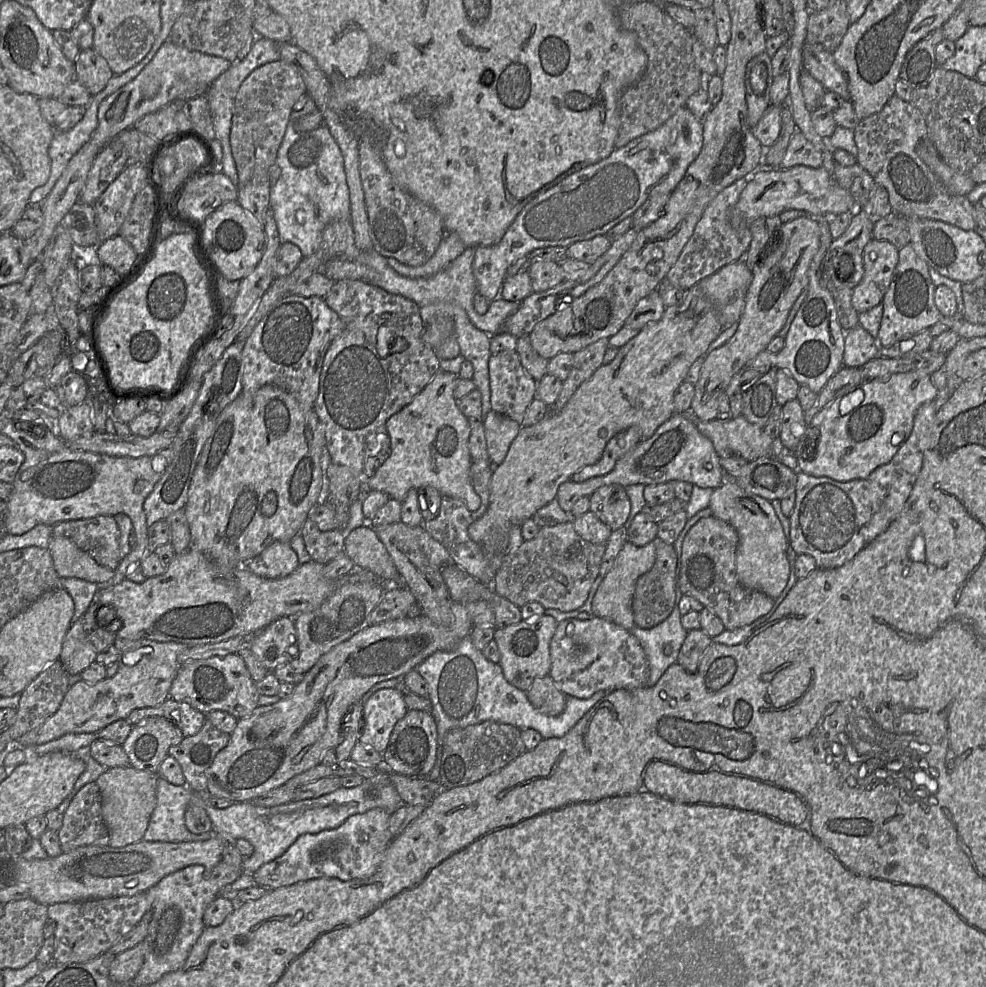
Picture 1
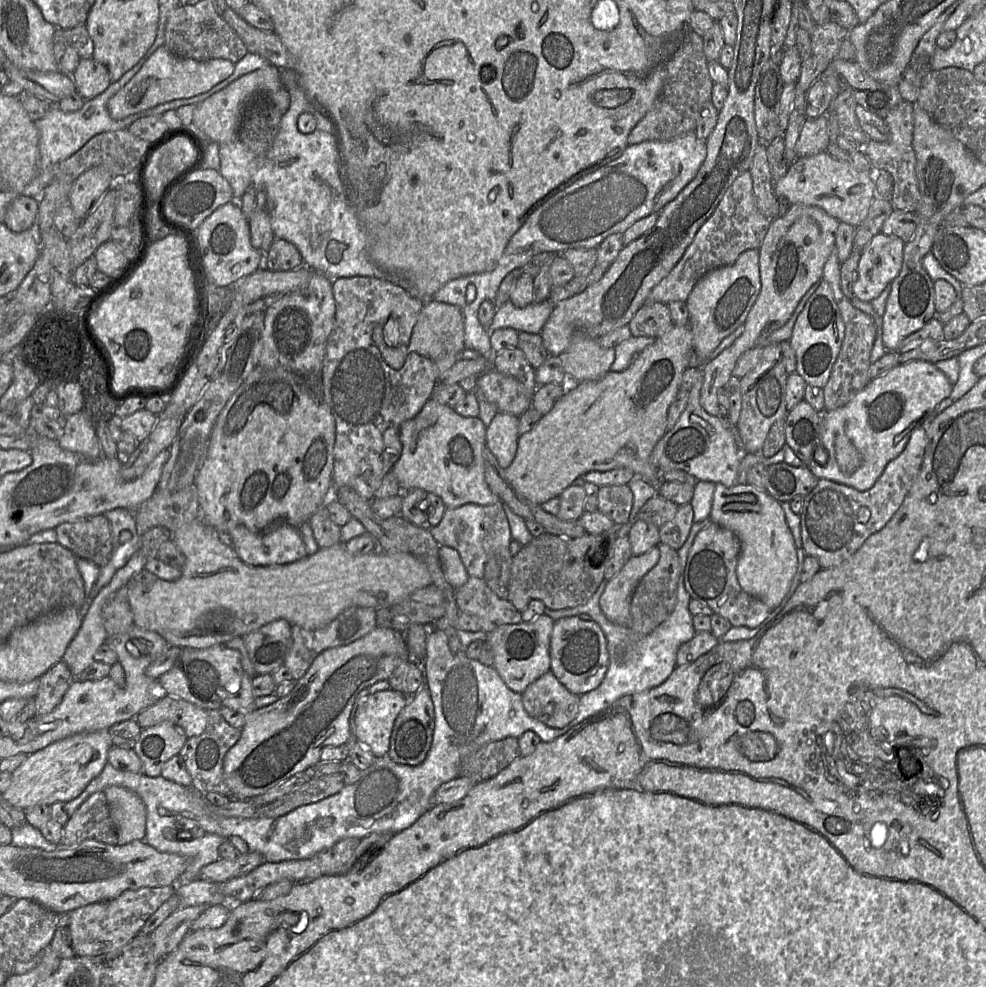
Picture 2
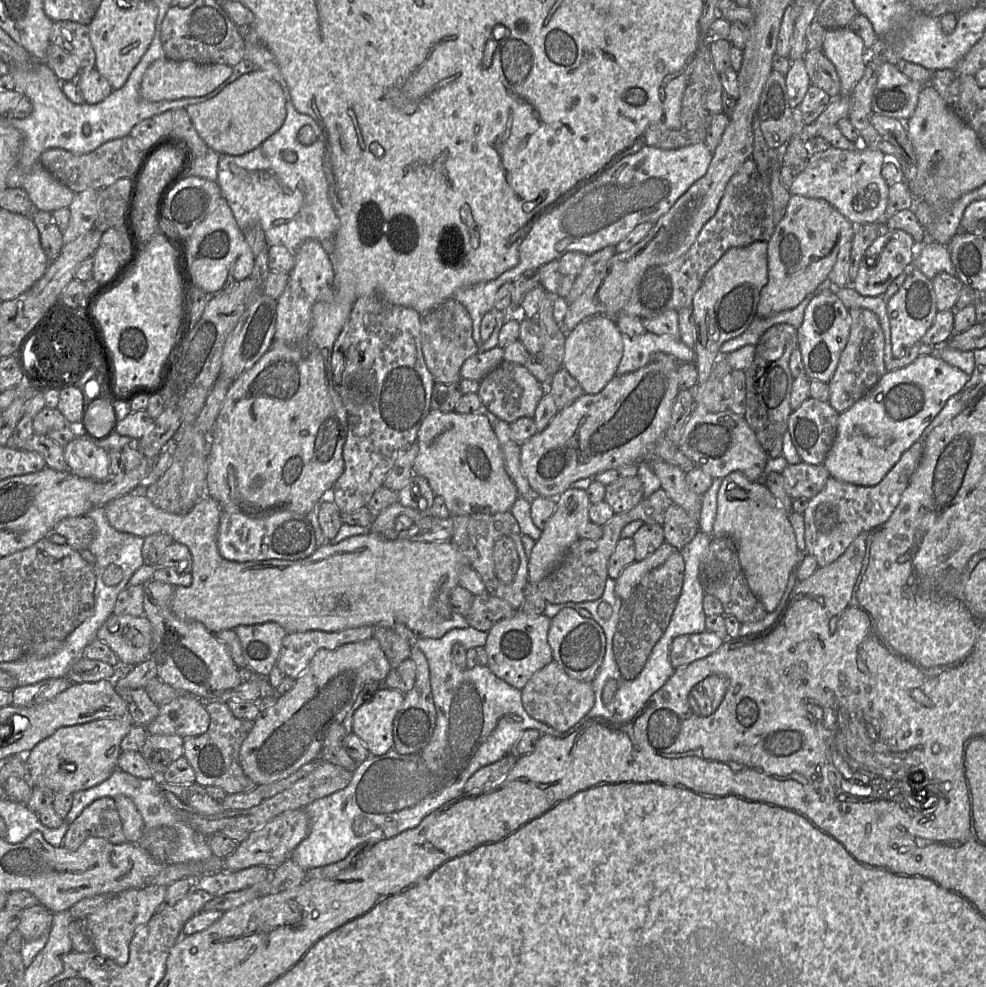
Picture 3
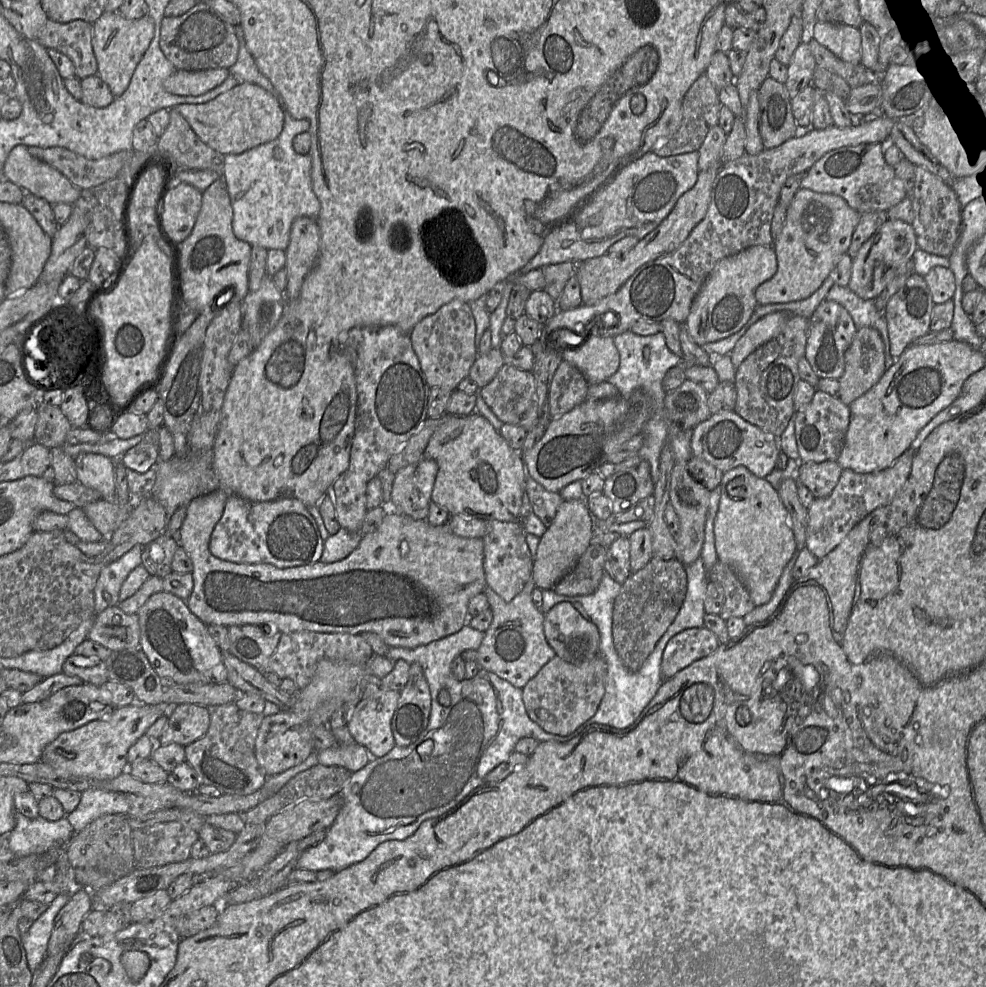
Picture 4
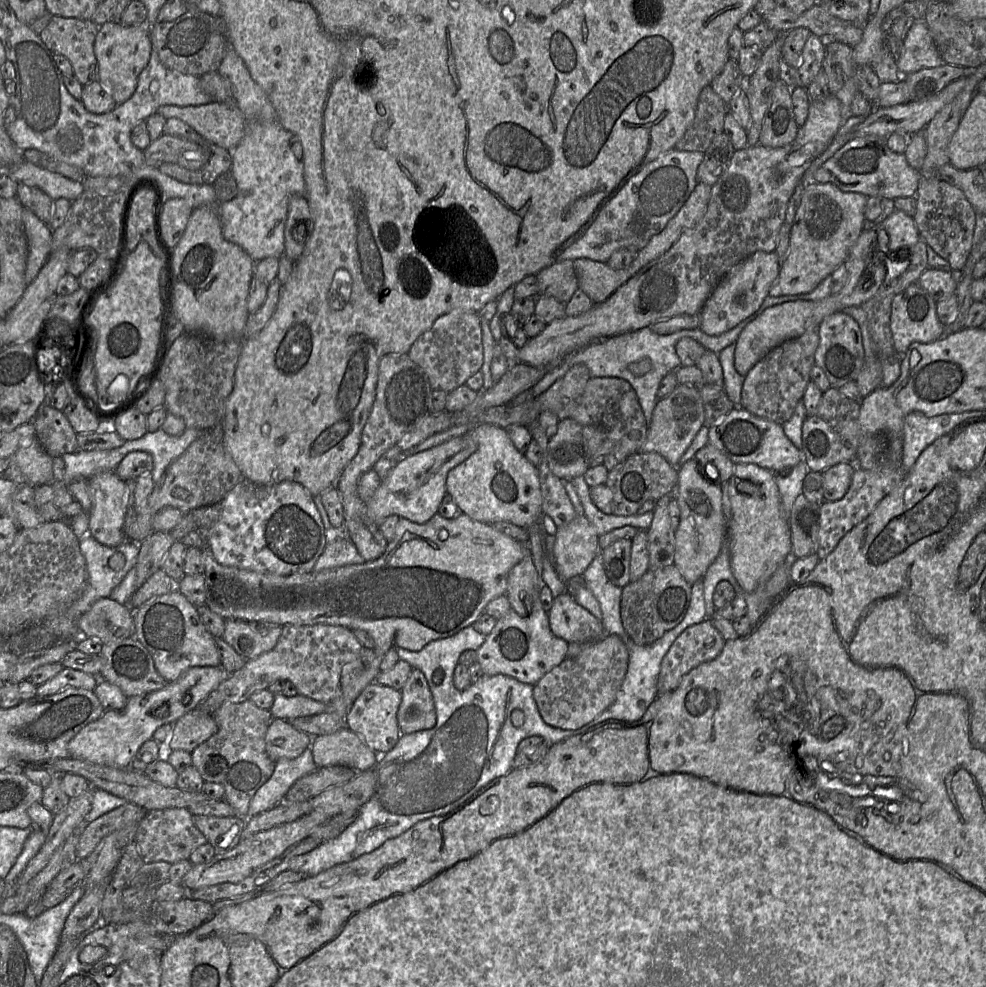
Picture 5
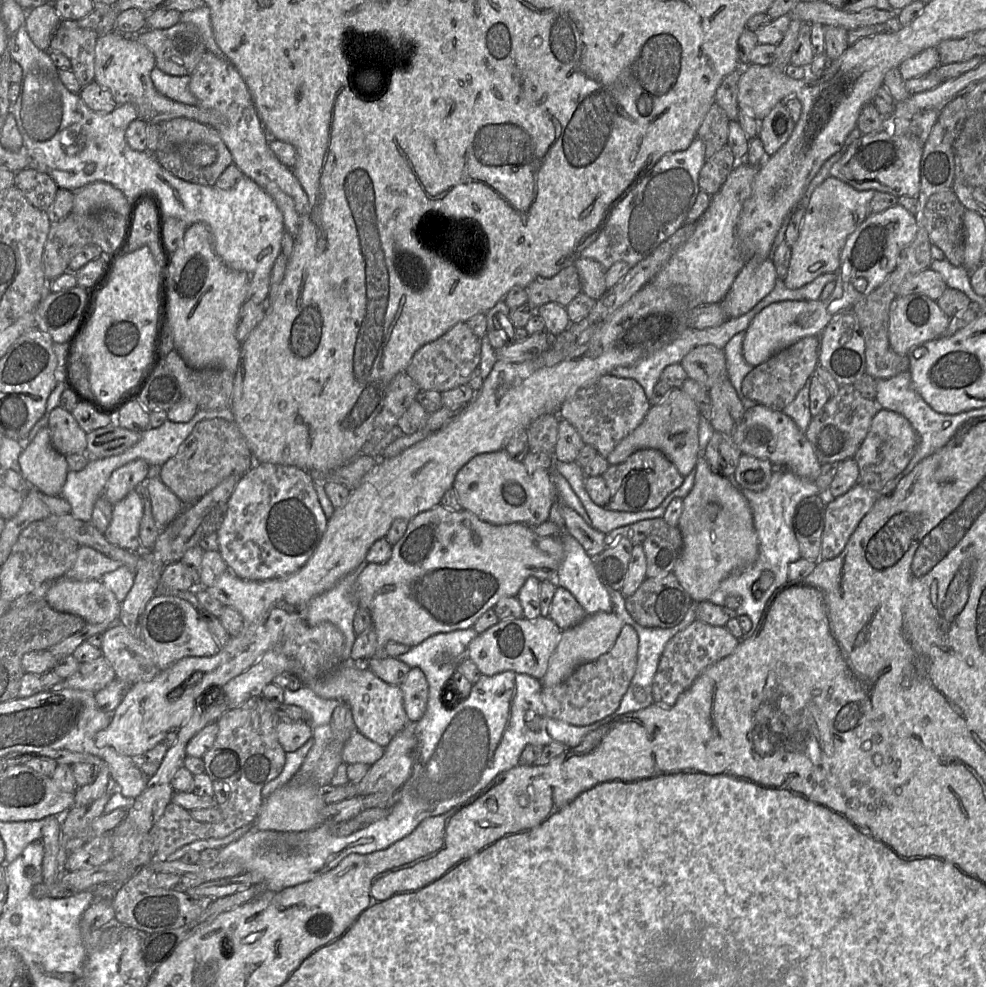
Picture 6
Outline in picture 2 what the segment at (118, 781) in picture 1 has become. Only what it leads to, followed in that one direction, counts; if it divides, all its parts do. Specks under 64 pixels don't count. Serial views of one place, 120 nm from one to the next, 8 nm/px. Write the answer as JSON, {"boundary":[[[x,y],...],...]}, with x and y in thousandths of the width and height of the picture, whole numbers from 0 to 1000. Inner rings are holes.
{"boundary":[[[111,796],[104,802],[119,845],[119,856],[146,851],[149,821],[144,810],[122,796]]]}

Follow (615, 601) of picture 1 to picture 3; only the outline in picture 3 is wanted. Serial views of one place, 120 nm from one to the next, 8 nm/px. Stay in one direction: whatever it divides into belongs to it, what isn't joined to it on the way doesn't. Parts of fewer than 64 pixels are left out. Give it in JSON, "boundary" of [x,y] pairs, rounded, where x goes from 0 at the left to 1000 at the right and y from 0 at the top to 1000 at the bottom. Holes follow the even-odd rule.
{"boundary":[[[673,548],[661,561],[636,573],[624,587],[626,605],[631,609],[637,607],[652,584],[669,573],[684,557],[687,556]]]}

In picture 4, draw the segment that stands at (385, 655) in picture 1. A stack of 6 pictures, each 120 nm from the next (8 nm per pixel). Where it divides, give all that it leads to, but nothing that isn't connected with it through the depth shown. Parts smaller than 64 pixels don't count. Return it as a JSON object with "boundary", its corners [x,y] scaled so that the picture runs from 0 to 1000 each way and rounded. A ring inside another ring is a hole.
{"boundary":[[[380,662],[370,674],[325,669],[315,691],[299,703],[297,715],[268,725],[266,729],[259,751],[259,766],[271,786],[288,782],[307,772],[318,761],[314,737],[333,732],[336,724],[356,708],[356,702],[360,702],[369,683],[375,682],[387,688],[399,679],[400,671]]]}

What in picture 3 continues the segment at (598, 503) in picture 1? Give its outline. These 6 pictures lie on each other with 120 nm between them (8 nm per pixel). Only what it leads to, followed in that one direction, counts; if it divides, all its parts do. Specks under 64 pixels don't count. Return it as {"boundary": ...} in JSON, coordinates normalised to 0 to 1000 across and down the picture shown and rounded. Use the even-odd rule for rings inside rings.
{"boundary":[[[647,482],[629,484],[614,492],[613,506],[623,521],[633,520],[652,506],[652,491]]]}

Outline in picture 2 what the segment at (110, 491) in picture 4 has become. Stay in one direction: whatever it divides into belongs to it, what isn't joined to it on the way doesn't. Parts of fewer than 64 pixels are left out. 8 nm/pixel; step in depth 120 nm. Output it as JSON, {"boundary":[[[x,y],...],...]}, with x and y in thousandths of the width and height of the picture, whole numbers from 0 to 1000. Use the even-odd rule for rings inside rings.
{"boundary":[[[84,415],[65,421],[64,432],[64,441],[58,446],[64,455],[83,460],[90,465],[104,463],[96,429]]]}

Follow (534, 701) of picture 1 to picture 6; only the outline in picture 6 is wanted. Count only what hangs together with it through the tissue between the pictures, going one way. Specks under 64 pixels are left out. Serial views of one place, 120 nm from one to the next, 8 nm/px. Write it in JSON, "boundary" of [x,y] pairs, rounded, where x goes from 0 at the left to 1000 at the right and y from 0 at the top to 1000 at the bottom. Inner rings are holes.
{"boundary":[[[633,632],[622,655],[605,668],[588,674],[571,691],[561,696],[551,696],[549,706],[558,726],[582,736],[593,736],[622,723],[629,714],[643,685],[647,643]]]}

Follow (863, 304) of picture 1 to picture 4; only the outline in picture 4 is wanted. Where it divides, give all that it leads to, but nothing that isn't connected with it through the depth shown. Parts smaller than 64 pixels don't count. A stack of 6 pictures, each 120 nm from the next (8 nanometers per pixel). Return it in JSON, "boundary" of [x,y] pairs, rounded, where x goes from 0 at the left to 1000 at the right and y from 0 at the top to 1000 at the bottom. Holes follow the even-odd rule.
{"boundary":[[[900,223],[873,249],[864,263],[864,278],[859,290],[876,304],[887,303],[913,276],[917,276],[920,265],[925,262],[930,251],[929,237],[925,227],[914,223]],[[878,261],[887,262],[886,275],[876,273]]]}

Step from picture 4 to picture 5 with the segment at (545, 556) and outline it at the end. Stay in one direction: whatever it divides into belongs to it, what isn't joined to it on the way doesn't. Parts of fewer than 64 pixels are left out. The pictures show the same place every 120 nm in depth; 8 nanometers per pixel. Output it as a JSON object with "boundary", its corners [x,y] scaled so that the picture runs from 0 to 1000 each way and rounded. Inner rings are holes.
{"boundary":[[[592,521],[584,522],[574,533],[565,534],[561,563],[563,578],[571,590],[589,584],[606,561],[606,541]]]}

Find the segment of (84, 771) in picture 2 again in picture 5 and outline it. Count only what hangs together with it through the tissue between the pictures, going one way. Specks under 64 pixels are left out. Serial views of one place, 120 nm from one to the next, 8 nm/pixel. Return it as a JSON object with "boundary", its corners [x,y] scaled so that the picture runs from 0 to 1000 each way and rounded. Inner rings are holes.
{"boundary":[[[199,675],[192,677],[180,689],[161,699],[130,707],[128,714],[119,719],[108,719],[99,728],[91,732],[83,738],[70,752],[69,760],[71,766],[77,769],[88,770],[97,774],[130,778],[142,757],[151,749],[155,743],[166,734],[175,734],[192,720],[200,717],[202,713],[233,683],[224,675]]]}

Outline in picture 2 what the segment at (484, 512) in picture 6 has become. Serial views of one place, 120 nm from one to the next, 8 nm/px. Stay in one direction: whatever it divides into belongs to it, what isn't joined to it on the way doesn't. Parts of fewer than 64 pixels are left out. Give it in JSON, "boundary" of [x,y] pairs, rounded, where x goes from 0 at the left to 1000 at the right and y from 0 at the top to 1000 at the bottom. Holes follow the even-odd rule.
{"boundary":[[[436,403],[420,424],[407,432],[408,458],[396,478],[402,482],[409,498],[425,494],[442,501],[449,507],[452,515],[463,515],[471,511],[503,511],[507,506],[498,497],[491,482],[490,456],[493,451],[493,435],[486,422],[469,422],[459,413]]]}

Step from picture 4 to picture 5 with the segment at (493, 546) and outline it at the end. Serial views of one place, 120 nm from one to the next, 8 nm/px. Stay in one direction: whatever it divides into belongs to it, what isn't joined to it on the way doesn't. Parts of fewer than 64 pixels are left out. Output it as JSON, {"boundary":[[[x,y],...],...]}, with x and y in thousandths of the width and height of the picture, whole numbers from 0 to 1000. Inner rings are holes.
{"boundary":[[[537,560],[523,571],[514,585],[515,606],[518,617],[528,625],[539,621],[541,615],[541,600],[547,598],[546,584]]]}

